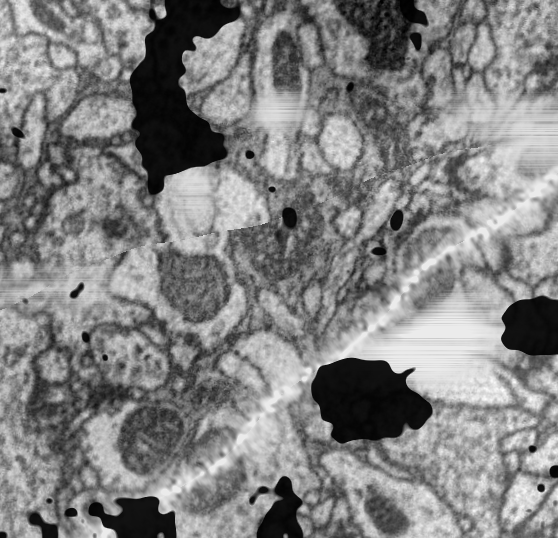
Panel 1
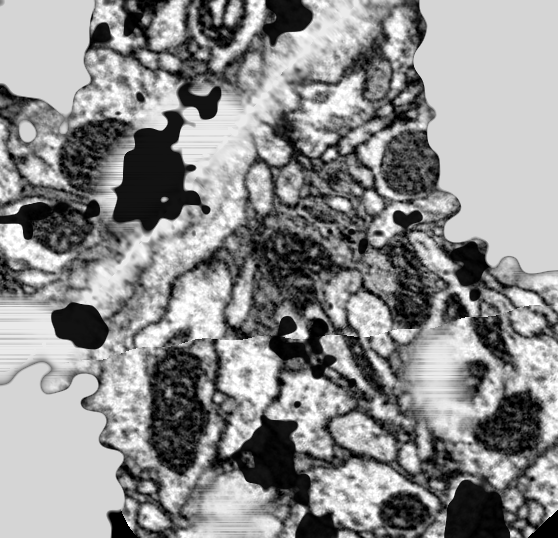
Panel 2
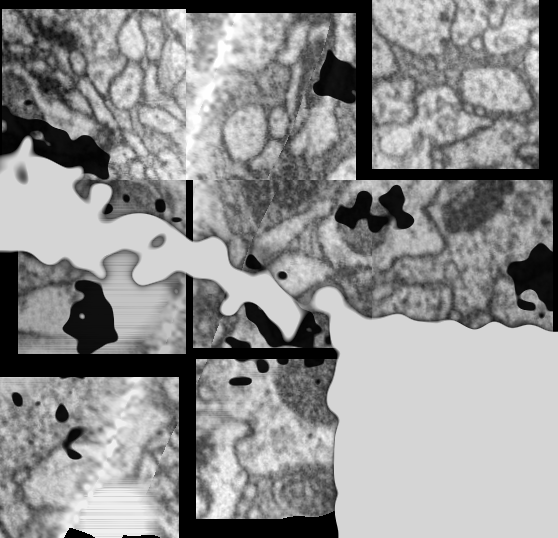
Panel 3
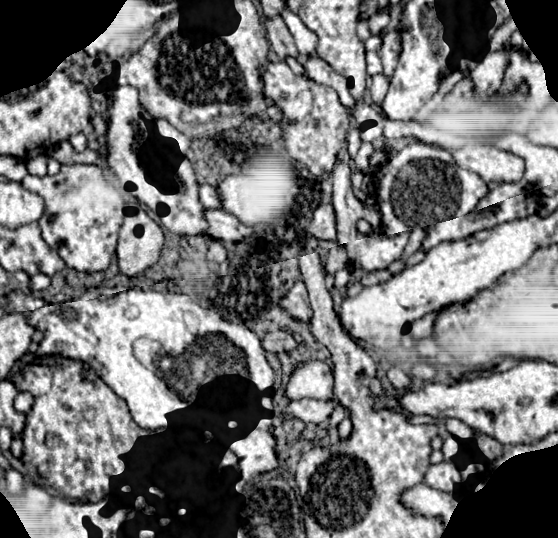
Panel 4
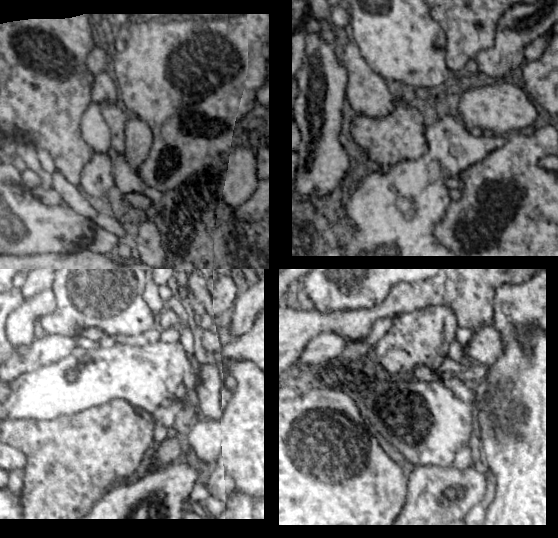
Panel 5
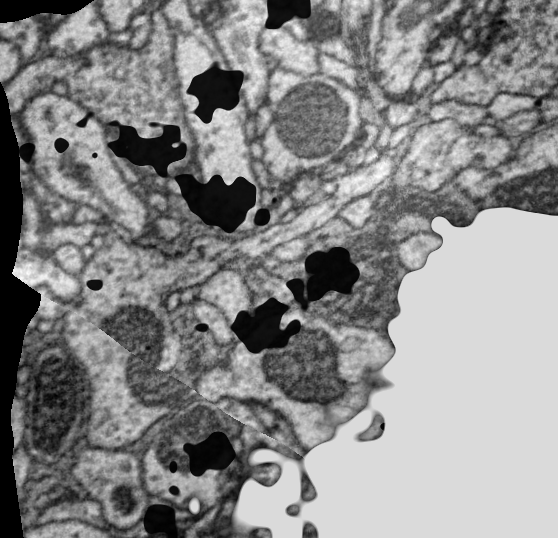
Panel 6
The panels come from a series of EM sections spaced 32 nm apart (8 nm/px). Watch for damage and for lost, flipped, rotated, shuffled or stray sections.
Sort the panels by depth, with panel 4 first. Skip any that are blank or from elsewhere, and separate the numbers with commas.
4, 6, 1, 3, 5, 2

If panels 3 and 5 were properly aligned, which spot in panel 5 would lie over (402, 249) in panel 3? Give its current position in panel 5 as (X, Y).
(399, 277)

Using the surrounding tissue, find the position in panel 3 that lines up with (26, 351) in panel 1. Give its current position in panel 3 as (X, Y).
(515, 320)

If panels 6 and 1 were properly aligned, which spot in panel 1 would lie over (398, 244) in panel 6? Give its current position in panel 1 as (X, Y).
(349, 166)

